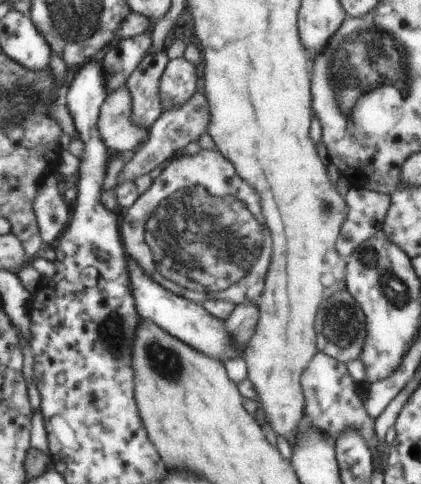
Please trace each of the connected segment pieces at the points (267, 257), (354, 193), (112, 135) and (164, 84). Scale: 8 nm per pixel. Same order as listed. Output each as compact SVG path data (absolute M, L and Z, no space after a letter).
M200 149L198 154L192 154L192 156L185 152L174 156L154 174L150 188L144 194L139 195L124 214L123 240L128 256L132 256L138 265L144 264L144 272L148 272L148 276L152 276L152 280L156 280L157 284L164 284L164 288L172 294L195 301L198 304L214 299L226 300L226 302L234 305L254 302L258 306L264 290L266 272L268 272L272 258L272 240L270 240L270 236L264 236L264 226L266 226L266 220L264 220L264 215L262 216L259 191L254 186L247 184L247 181L236 172L232 161L229 161L219 150Z
M350 186L346 198L348 204L348 218L344 223L343 232L338 239L338 252L344 259L349 257L362 242L369 238L381 235L381 226L384 222L391 198L386 193L368 190L363 187Z
M127 86L107 93L99 116L99 132L109 150L129 155L147 142L149 128L136 124L133 115L133 97Z
M187 57L172 59L161 80L160 102L162 111L178 108L187 103L196 92L196 65Z

